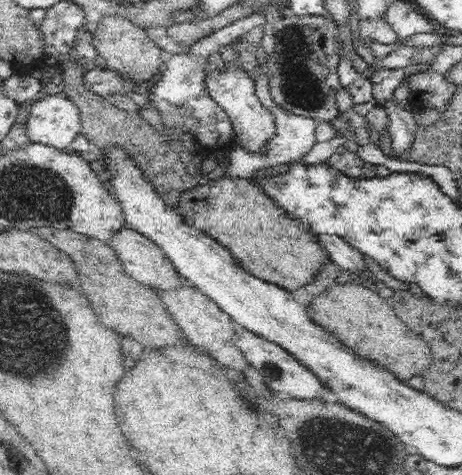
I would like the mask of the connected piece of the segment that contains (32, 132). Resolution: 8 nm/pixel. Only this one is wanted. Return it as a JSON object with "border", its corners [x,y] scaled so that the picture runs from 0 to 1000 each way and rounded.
{"border":[[[110,198],[67,223],[54,274],[71,301],[104,303],[130,316],[149,316],[152,301],[167,288],[175,269],[169,225],[139,198]]]}

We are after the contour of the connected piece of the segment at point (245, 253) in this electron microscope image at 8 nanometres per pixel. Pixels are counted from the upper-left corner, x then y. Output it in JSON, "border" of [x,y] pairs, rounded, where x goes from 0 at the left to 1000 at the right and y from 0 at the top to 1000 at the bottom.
{"border":[[[489,362],[465,377],[442,377],[429,389],[396,400],[394,413],[381,425],[383,446],[420,482],[457,497],[489,528],[506,554],[515,554],[545,583],[615,604],[623,613],[641,613],[647,604],[660,604],[688,575],[688,560],[710,547],[712,535],[688,514],[688,501],[675,488],[662,486],[654,465],[610,438],[587,413],[580,413],[565,381],[550,373],[502,371]]]}

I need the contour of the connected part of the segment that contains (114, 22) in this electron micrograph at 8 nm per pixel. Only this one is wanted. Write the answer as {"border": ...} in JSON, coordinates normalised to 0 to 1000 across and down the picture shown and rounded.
{"border":[[[251,23],[229,29],[210,46],[199,78],[199,95],[203,95],[208,118],[225,122],[234,145],[255,147],[255,152],[273,160],[320,166],[357,131],[359,118],[353,114],[351,103],[331,88],[333,82],[323,69]]]}

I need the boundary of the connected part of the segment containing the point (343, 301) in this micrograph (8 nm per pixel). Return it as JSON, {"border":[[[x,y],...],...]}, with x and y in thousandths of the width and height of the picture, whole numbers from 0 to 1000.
{"border":[[[766,592],[719,596],[695,619],[675,623],[669,657],[682,680],[725,703],[779,749],[823,764],[874,804],[900,794],[926,771],[935,752],[920,733],[918,714],[887,699],[835,627]]]}

